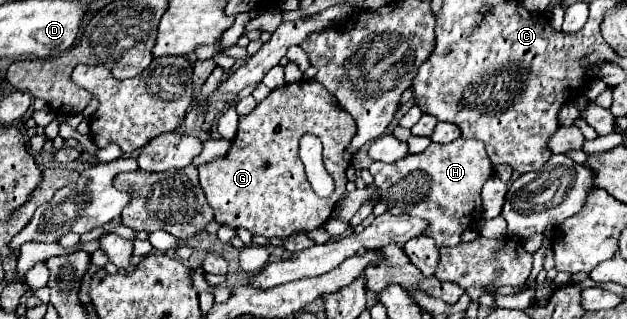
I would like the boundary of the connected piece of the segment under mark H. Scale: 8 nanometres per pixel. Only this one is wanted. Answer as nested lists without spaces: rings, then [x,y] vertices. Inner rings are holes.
[[[456,139],[440,145],[430,143],[424,153],[406,155],[396,163],[372,163],[370,173],[374,185],[382,189],[382,201],[394,215],[408,213],[430,223],[424,235],[436,241],[436,247],[454,247],[460,243],[460,233],[472,227],[482,211],[480,189],[492,177],[492,165],[484,143],[478,139]]]

